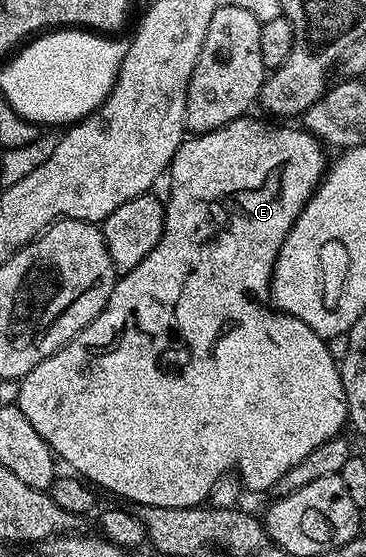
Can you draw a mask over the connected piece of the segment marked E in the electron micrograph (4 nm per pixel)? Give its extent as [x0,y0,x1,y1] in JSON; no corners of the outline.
[16,117,348,507]

